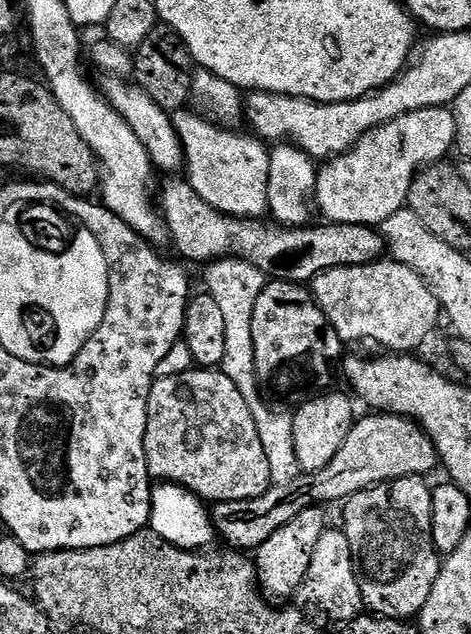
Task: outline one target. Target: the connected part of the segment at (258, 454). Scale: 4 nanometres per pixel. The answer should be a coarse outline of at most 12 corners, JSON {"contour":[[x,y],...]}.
{"contour":[[220,369],[149,390],[154,480],[206,504],[273,486],[243,393]]}

